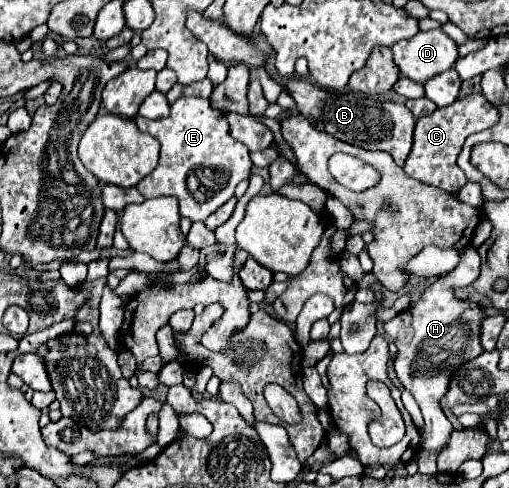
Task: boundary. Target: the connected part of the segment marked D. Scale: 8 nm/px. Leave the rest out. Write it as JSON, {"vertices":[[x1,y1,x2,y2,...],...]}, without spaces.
{"vertices":[[442,29,420,31,412,39,398,41,392,45,392,53,400,75,418,83,448,71,458,59,456,43]]}

